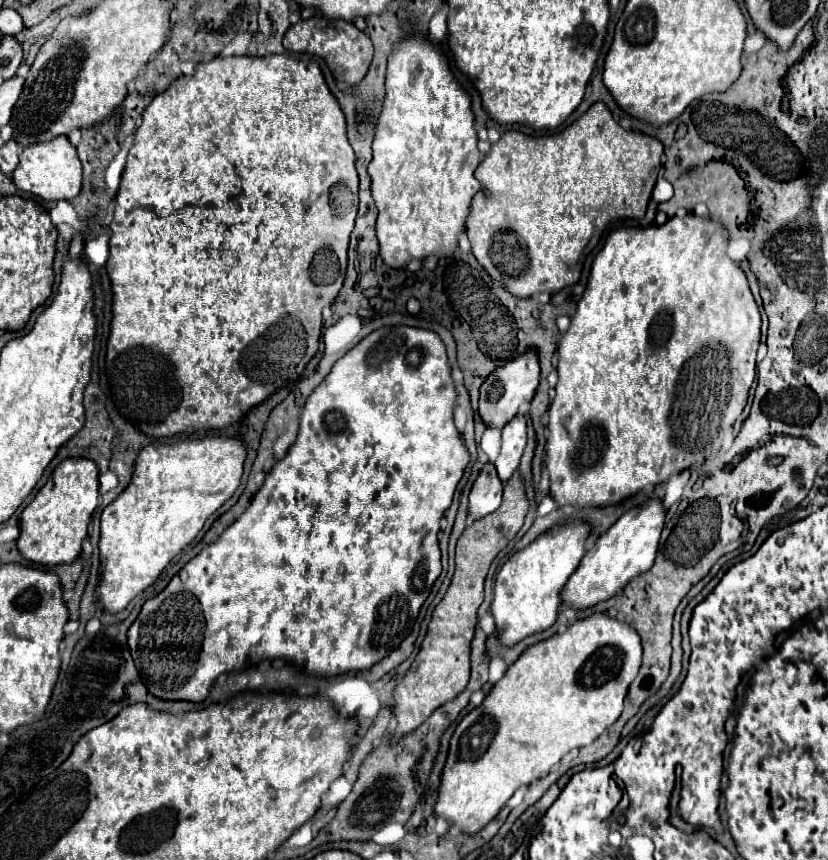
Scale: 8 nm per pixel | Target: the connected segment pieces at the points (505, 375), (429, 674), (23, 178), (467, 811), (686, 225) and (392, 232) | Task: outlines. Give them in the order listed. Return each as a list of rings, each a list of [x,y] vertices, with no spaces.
[[[528,350],[526,354],[522,354],[516,360],[506,362],[504,366],[500,366],[480,386],[478,414],[480,414],[482,422],[488,428],[504,428],[504,424],[508,424],[518,414],[518,408],[524,402],[530,402],[534,398],[538,382],[540,382],[540,364],[538,364],[538,356],[532,350]]]
[[[516,472],[506,482],[500,508],[490,516],[472,522],[472,526],[466,528],[458,538],[456,570],[450,588],[444,594],[442,602],[434,608],[432,620],[428,624],[428,634],[422,642],[418,656],[414,658],[410,670],[404,674],[404,678],[396,684],[392,692],[394,698],[392,716],[396,718],[396,728],[390,732],[392,742],[416,730],[436,708],[454,700],[466,688],[470,678],[470,642],[474,638],[476,612],[484,600],[484,578],[496,554],[502,548],[506,548],[506,544],[522,528],[526,512],[528,512],[528,500],[522,478]]]
[[[58,136],[50,142],[38,142],[24,148],[12,180],[20,190],[36,194],[44,200],[72,200],[80,194],[82,188],[82,164],[70,140],[66,136]]]
[[[592,614],[568,626],[562,634],[554,634],[552,638],[530,646],[492,686],[484,702],[456,726],[440,776],[434,816],[446,818],[464,834],[480,832],[520,786],[538,780],[570,750],[592,744],[618,720],[628,686],[638,674],[640,660],[642,646],[638,634],[632,626],[610,618],[608,614]]]
[[[686,214],[684,218],[674,216],[662,226],[648,228],[618,228],[608,238],[604,248],[596,254],[584,290],[582,300],[576,306],[576,314],[570,320],[568,332],[562,334],[558,342],[558,382],[556,396],[548,408],[548,440],[546,440],[546,470],[550,478],[550,496],[556,504],[584,508],[598,508],[602,504],[622,502],[646,486],[656,486],[666,482],[672,474],[696,468],[702,464],[714,450],[722,446],[726,430],[736,422],[740,412],[746,406],[750,384],[754,382],[756,370],[756,350],[760,342],[760,312],[754,302],[754,296],[748,288],[748,280],[740,266],[726,256],[726,230],[714,220],[700,218],[696,214]]]
[[[424,38],[398,44],[394,56],[390,56],[386,100],[372,144],[374,158],[368,164],[372,198],[378,208],[376,236],[380,242],[380,256],[386,266],[404,268],[412,258],[450,258],[454,254],[458,248],[458,236],[466,230],[472,196],[480,190],[480,182],[474,178],[474,170],[480,164],[476,144],[478,136],[474,130],[470,96],[452,76],[442,50]]]

